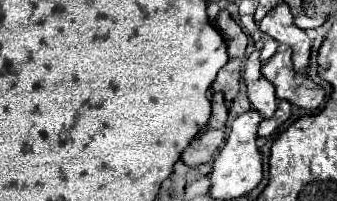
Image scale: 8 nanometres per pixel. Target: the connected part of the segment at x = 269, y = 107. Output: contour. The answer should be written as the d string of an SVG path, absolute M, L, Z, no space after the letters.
M256 48L244 66L244 80L248 88L248 98L252 106L262 114L262 118L270 118L276 112L276 92L274 86L260 72L260 48Z

